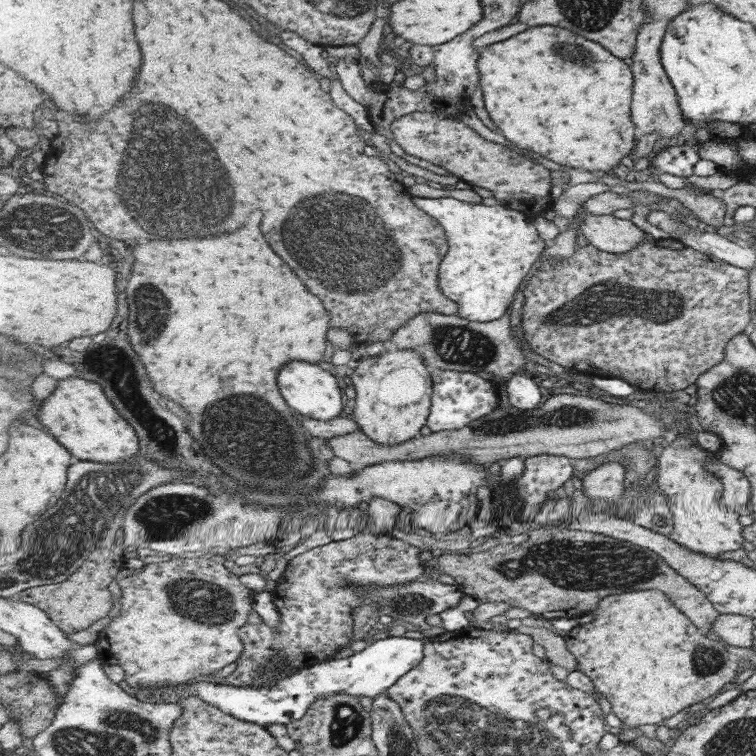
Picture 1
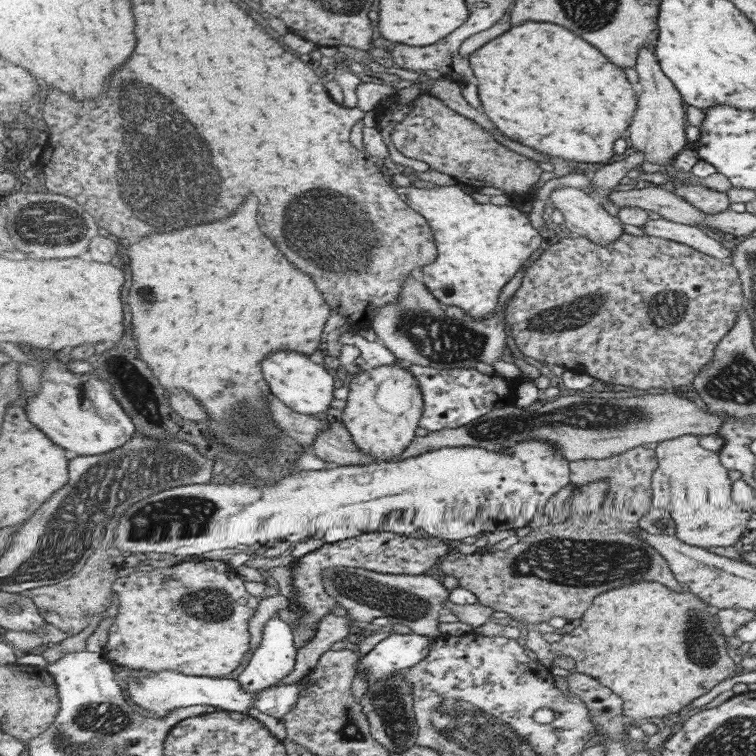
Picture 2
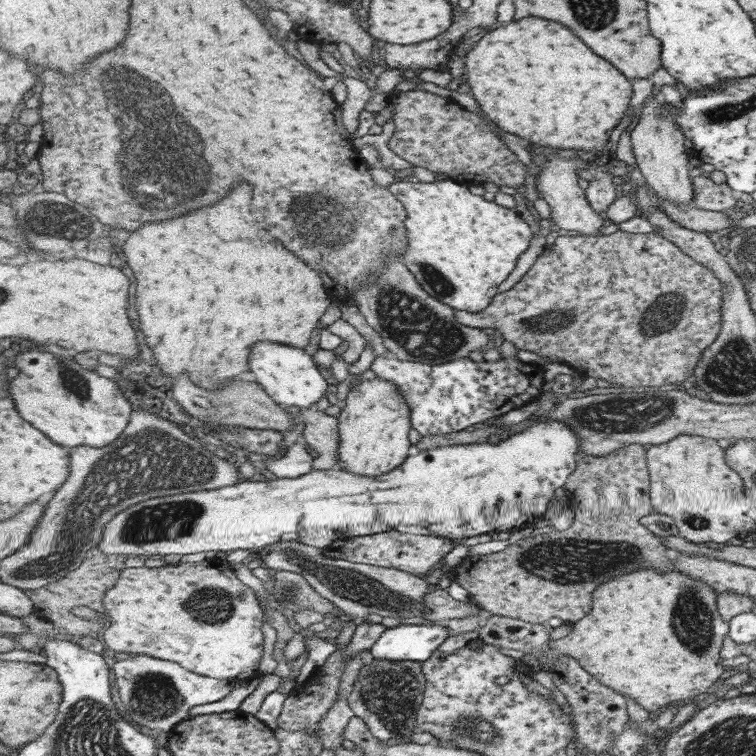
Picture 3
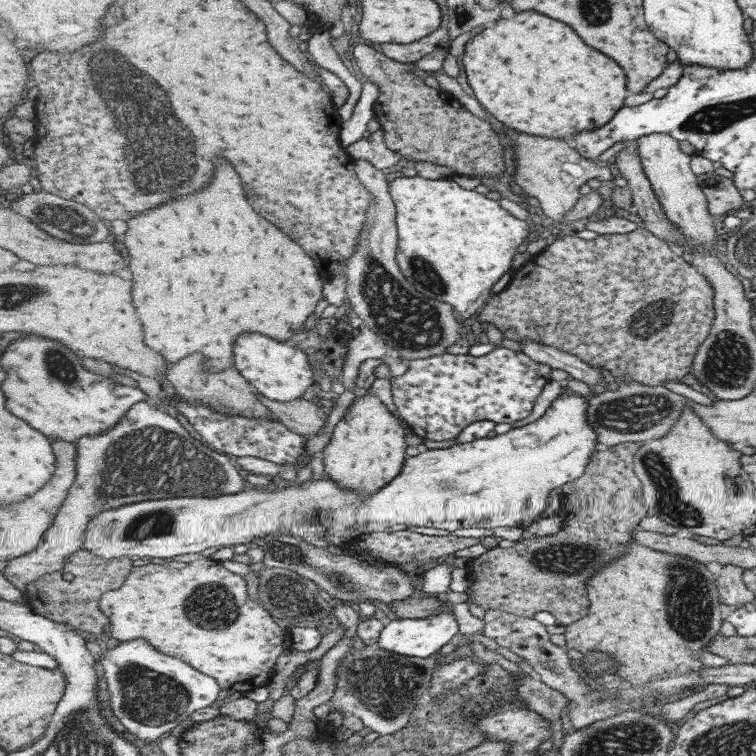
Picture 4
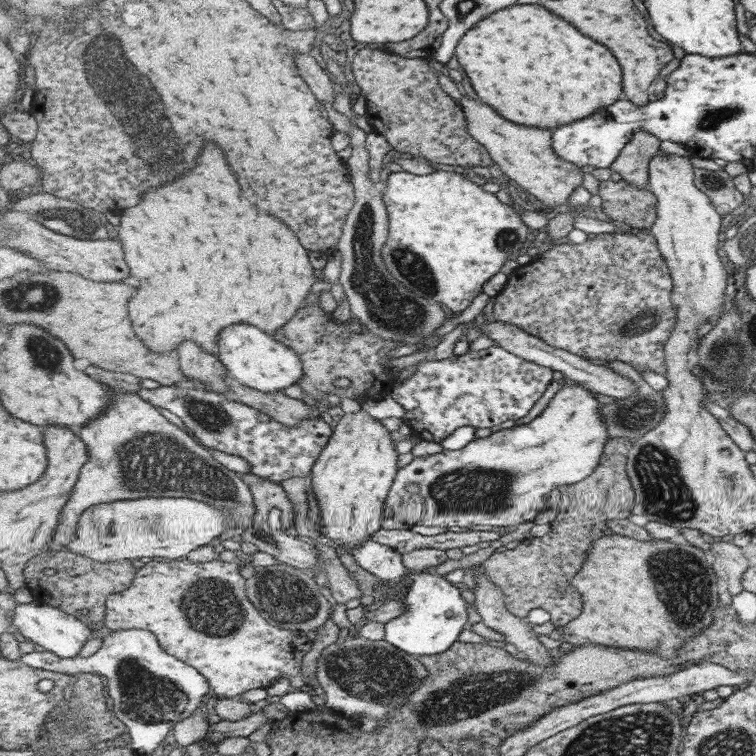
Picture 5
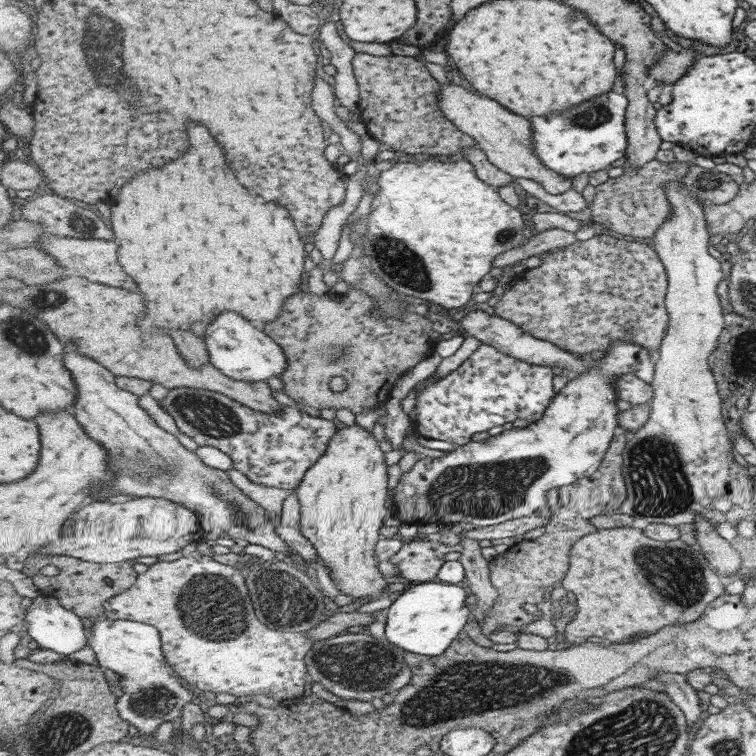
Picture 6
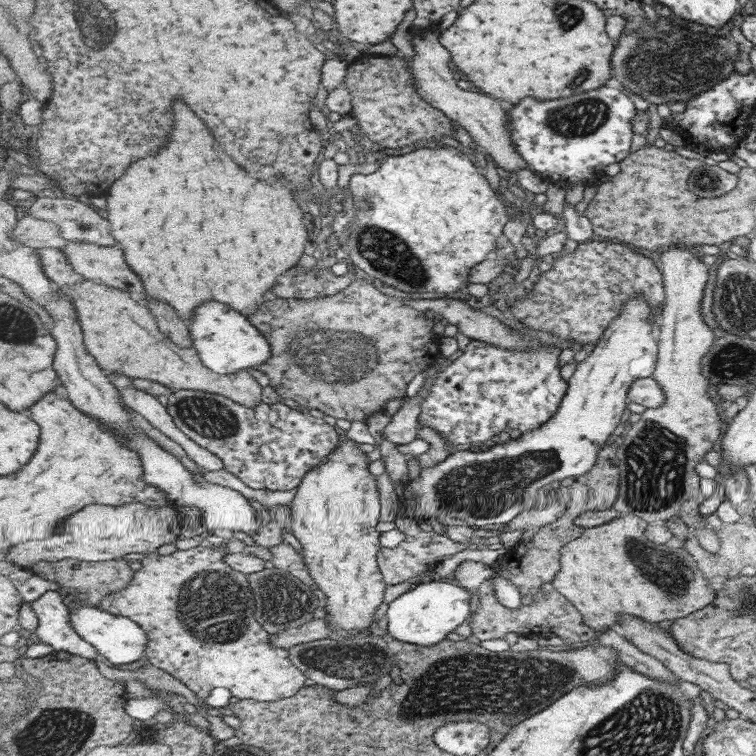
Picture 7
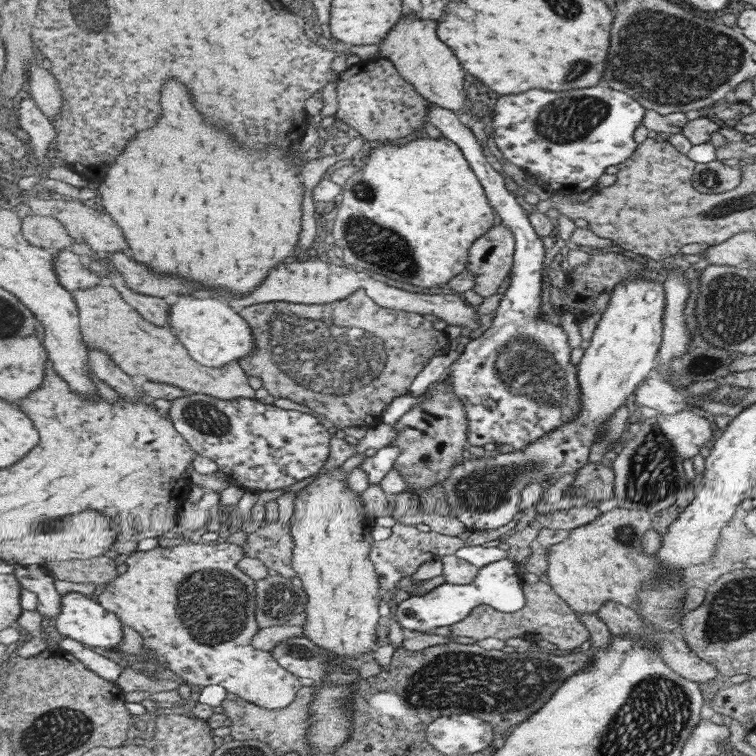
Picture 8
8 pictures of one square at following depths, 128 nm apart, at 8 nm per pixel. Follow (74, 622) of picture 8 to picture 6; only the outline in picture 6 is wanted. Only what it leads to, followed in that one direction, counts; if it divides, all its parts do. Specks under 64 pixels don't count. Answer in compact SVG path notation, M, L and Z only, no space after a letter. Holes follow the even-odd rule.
M104 617L91 623L90 632L89 645L97 663L121 677L123 694L119 697L119 714L145 738L151 738L165 722L178 723L185 706L195 700L195 692L167 661L160 630L155 625L135 620L111 622Z

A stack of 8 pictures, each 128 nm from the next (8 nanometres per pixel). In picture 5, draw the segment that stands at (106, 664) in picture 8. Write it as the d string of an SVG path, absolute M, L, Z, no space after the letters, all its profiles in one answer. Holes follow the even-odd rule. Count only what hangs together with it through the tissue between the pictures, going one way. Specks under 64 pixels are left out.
M35 600L30 603L19 603L15 607L13 627L20 631L20 634L26 639L37 643L45 651L61 656L61 658L78 657L81 654L81 650L83 650L83 646L87 644L89 636L94 632L91 625L79 620L77 616L53 607L51 604L41 604Z

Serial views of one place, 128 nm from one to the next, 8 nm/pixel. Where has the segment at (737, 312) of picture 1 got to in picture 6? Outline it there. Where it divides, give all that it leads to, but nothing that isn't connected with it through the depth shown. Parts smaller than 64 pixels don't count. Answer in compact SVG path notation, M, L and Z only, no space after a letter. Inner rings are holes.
M597 235L591 238L591 240L582 241L577 239L577 241L568 247L554 250L553 252L546 254L546 257L542 259L542 263L538 267L526 269L522 273L517 274L511 283L509 283L509 286L504 291L501 299L494 305L494 315L518 324L521 329L528 334L532 334L533 337L539 338L540 340L550 341L551 343L555 343L555 346L562 350L576 355L582 355L586 358L591 352L595 351L602 351L605 354L605 352L611 350L612 345L615 345L620 341L632 343L639 347L645 347L647 351L656 355L662 348L663 340L670 328L670 314L666 308L668 283L669 280L666 265L660 260L660 256L653 246L639 242L637 239L629 241L614 238L609 235Z

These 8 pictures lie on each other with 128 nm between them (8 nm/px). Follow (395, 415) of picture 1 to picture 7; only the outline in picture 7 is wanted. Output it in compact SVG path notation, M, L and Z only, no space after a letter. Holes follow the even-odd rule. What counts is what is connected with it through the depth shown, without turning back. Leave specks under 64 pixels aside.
M342 437L340 445L335 448L335 451L329 456L329 458L327 458L323 464L311 469L311 471L305 475L303 482L296 488L297 492L295 500L293 500L290 505L292 518L291 532L297 538L298 543L302 546L303 559L305 559L305 563L307 563L307 567L309 567L309 571L311 571L311 575L313 575L313 579L316 581L315 587L319 589L320 594L325 594L323 607L327 612L326 616L327 619L329 619L329 623L331 623L331 627L335 629L332 636L337 639L351 639L348 637L351 636L351 634L357 636L359 635L358 632L360 630L373 628L376 622L373 619L373 616L375 616L377 608L383 604L385 590L388 588L384 576L381 574L381 568L379 568L379 564L377 564L379 550L383 547L381 533L377 532L377 524L382 520L382 500L381 497L379 497L379 481L375 479L376 476L371 474L371 470L369 470L368 454L365 454L365 452L363 452L363 450L357 445L357 442Z

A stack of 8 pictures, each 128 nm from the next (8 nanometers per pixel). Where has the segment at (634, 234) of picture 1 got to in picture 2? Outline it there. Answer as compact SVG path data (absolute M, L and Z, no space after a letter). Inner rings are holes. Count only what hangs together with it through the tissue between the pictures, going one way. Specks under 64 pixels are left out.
M557 188L550 196L552 204L561 209L565 226L570 232L609 246L625 234L625 226L617 216L611 216L593 194L582 188Z

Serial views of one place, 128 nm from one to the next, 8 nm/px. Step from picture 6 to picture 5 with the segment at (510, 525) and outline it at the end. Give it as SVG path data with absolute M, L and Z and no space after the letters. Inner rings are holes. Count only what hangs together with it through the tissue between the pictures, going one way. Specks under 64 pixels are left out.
M379 529L375 532L372 540L391 546L401 554L409 554L413 550L419 548L437 548L441 550L451 550L451 548L463 548L468 544L479 544L479 542L499 540L503 533L495 531L465 531L465 532L450 532L446 531L439 535L424 536L417 534L407 529Z

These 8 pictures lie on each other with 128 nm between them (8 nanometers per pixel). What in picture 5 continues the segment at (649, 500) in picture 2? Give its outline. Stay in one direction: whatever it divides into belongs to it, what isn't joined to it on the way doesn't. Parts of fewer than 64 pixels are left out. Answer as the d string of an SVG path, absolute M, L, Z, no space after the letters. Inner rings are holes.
M626 437L611 439L606 444L606 449L602 456L602 462L599 463L593 475L587 477L581 482L561 487L561 507L559 516L551 523L551 532L544 537L529 537L515 548L507 549L502 552L493 552L493 554L483 562L485 574L491 581L499 586L506 596L506 607L515 616L526 619L531 610L535 608L547 609L552 616L552 623L556 627L565 626L572 620L575 620L584 611L584 602L582 594L575 587L574 578L582 570L586 563L589 550L594 541L611 536L615 532L609 527L609 520L629 518L635 506L635 487L627 474L627 456L633 447L633 440Z

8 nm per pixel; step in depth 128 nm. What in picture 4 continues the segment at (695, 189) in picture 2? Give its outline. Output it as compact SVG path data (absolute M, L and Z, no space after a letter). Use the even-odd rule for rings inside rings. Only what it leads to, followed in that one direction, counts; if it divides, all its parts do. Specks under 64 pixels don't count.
M712 171L697 175L697 181L710 201L711 214L719 216L737 213L739 205L743 204L733 178L719 176Z

